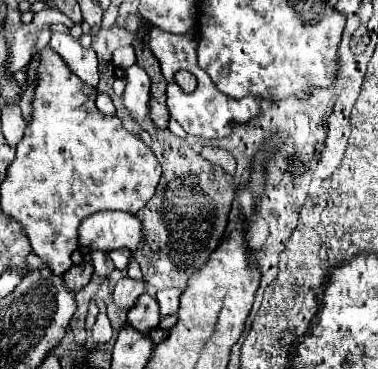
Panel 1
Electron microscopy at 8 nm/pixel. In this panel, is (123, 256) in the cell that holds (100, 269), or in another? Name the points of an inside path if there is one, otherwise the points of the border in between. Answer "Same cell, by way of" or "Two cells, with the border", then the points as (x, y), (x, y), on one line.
Two cells, with the border (108, 252), (109, 257), (113, 260), (115, 269)

